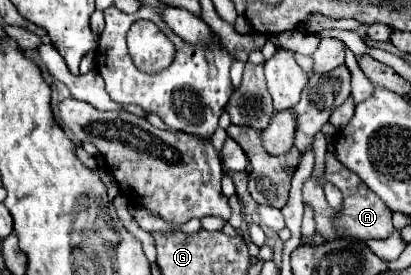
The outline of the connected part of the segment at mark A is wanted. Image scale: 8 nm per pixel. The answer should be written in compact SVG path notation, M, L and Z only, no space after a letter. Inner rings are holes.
M326 154L326 172L322 182L316 182L314 178L308 178L304 182L304 202L308 202L314 208L314 216L316 216L316 232L320 232L328 242L342 238L342 236L354 236L362 242L370 240L370 238L390 238L394 234L394 226L392 226L392 210L368 188L364 186L364 182L358 178L358 174L350 172L344 164L340 164L336 160L334 154ZM324 182L332 182L334 186L338 186L344 194L344 210L342 214L338 214L336 220L332 220L332 208L328 206L326 198L324 198Z

